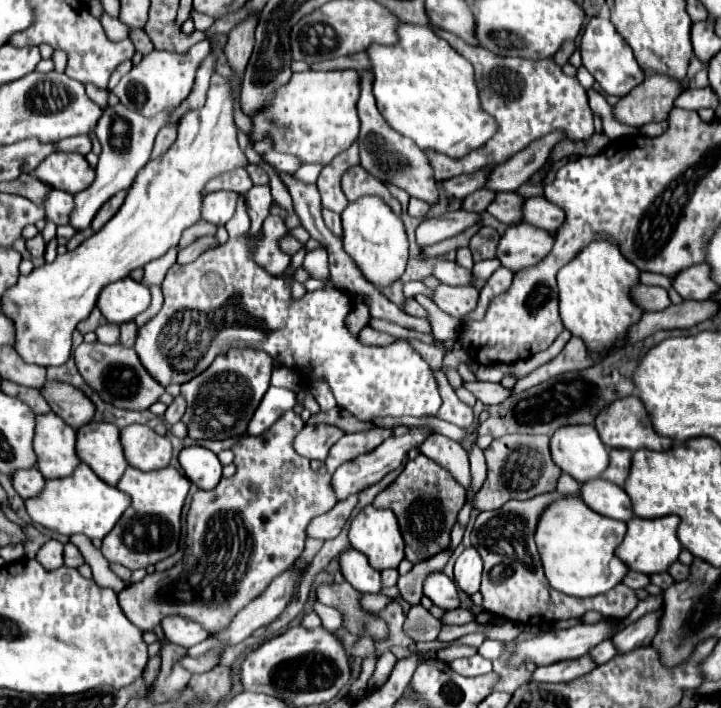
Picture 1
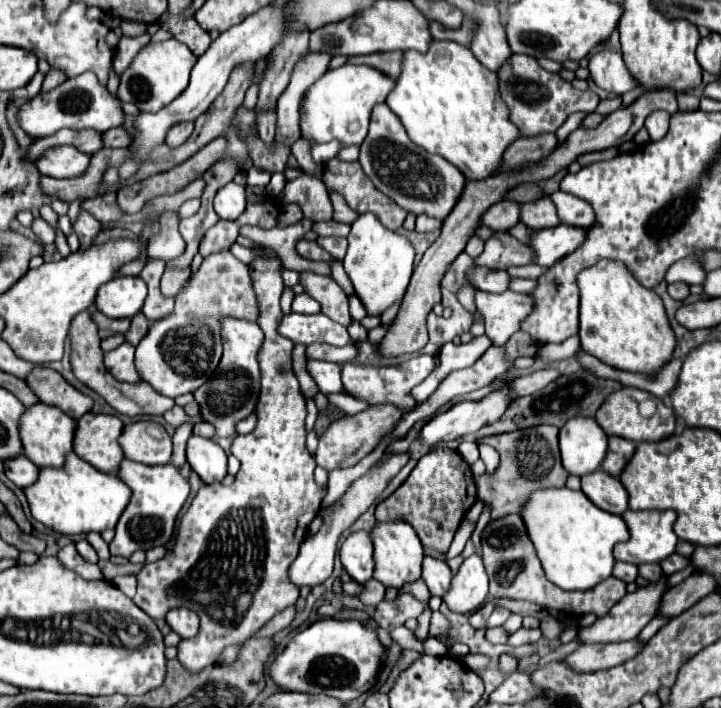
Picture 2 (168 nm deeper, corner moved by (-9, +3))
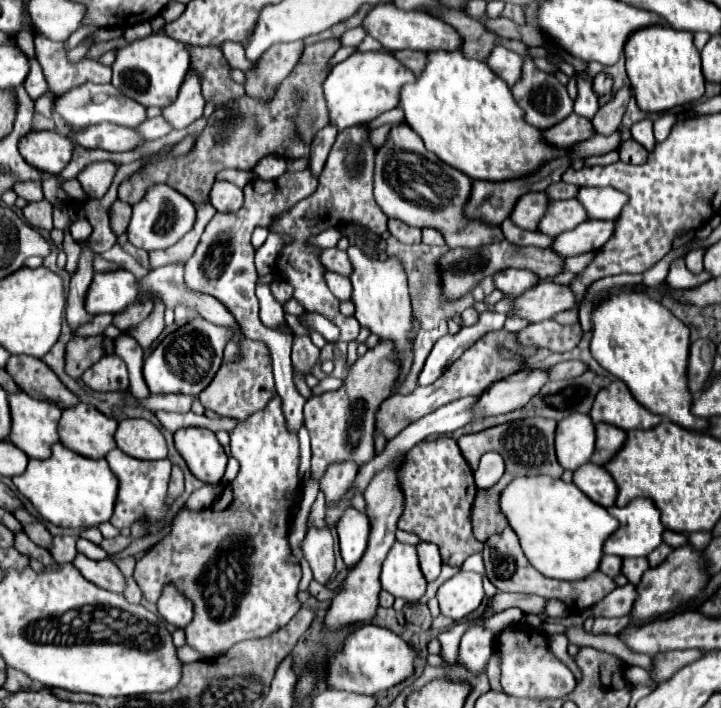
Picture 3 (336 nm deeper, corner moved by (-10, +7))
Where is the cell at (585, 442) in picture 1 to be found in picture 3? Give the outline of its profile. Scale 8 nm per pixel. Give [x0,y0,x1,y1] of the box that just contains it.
[556,414,596,470]

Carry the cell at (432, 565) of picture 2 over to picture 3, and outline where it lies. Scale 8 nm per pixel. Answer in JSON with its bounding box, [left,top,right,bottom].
[418,542,442,582]

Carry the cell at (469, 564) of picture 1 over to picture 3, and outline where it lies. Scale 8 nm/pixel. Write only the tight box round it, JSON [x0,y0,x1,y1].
[436,570,486,622]

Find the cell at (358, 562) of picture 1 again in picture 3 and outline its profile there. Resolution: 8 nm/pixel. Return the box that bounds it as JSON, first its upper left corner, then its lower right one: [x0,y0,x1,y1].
[336,508,370,568]

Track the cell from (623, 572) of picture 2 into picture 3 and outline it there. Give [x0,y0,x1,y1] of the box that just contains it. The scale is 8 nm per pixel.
[600,556,622,578]

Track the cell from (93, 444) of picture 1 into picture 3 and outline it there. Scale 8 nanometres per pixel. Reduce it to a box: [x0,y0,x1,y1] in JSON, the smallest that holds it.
[60,404,118,460]

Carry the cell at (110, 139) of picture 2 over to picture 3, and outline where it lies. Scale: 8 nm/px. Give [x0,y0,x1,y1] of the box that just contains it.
[136,116,172,140]

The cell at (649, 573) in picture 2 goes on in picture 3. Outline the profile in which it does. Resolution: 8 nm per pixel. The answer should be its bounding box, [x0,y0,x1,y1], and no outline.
[624,558,650,584]

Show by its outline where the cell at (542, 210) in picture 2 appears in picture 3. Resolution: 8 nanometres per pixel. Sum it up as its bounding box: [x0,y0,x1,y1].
[538,200,588,236]

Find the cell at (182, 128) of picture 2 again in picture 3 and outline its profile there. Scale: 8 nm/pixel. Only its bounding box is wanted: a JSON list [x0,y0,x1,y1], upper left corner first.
[162,72,206,130]

